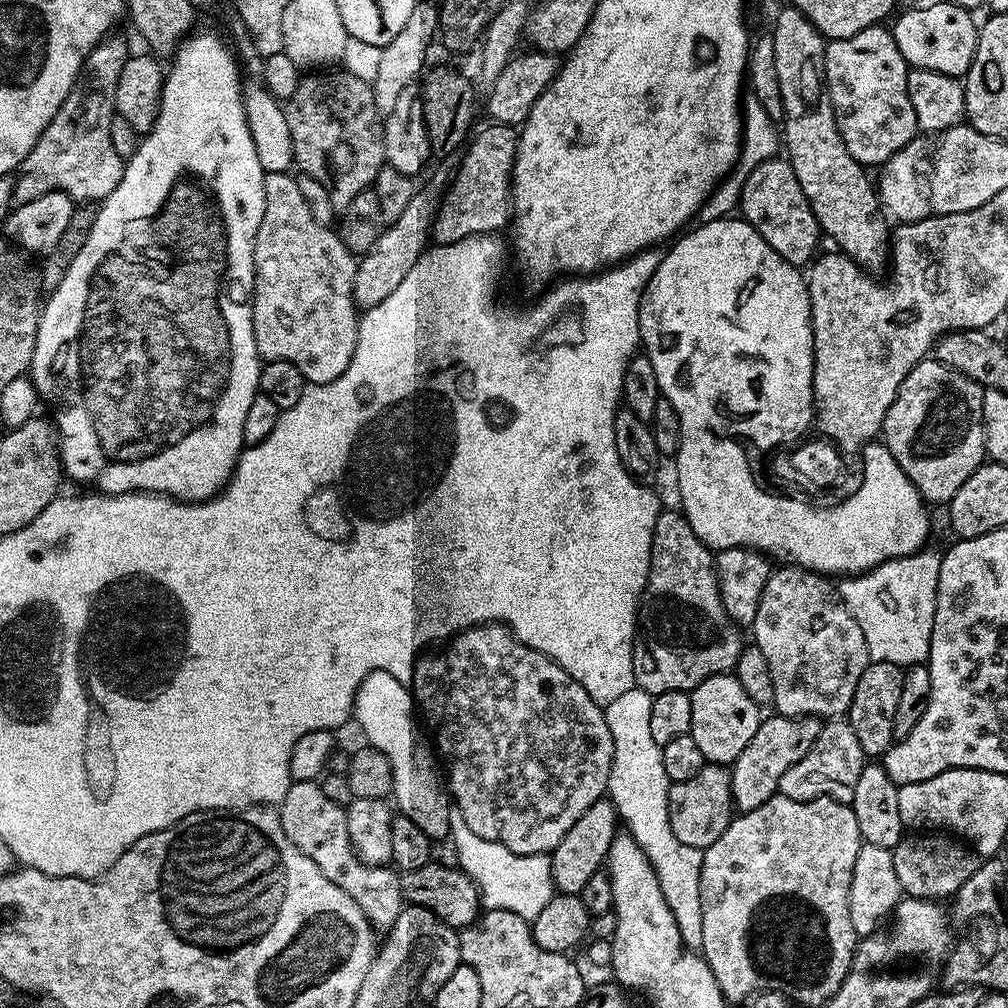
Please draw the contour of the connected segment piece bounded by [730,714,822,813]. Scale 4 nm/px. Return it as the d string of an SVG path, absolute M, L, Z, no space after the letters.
M781 716L761 719L754 738L746 745L746 750L738 754L738 758L730 766L732 773L732 802L737 813L758 810L780 791L780 779L794 762L799 762L818 742L818 734L822 727L818 716Z

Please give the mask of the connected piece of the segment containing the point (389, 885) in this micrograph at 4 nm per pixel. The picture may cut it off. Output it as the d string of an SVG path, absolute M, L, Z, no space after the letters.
M311 780L298 781L291 784L286 790L286 798L278 805L282 830L318 870L334 886L346 890L354 902L358 902L358 910L372 924L372 931L377 934L387 934L394 926L401 908L406 901L400 889L400 876L391 867L363 864L350 842L346 830L346 814L344 808L336 805L330 798L322 794L318 783Z

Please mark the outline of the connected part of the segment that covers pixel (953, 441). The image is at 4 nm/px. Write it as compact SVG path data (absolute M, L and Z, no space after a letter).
M925 358L906 374L900 392L894 398L890 410L884 419L882 442L894 454L898 466L910 478L918 494L929 505L947 505L958 494L958 486L974 474L985 463L984 423L982 422L982 398L984 389L979 384L966 378L958 370L945 364L939 364L935 358Z

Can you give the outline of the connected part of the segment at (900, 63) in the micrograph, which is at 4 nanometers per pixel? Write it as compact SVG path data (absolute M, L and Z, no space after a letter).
M887 27L867 28L854 34L854 38L827 41L822 75L828 99L836 110L836 128L840 131L842 142L859 164L883 165L894 153L902 150L902 146L910 143L913 136L917 135L914 106L910 106L908 97L909 71L910 65L905 62L904 55L896 45L896 39L892 37Z

